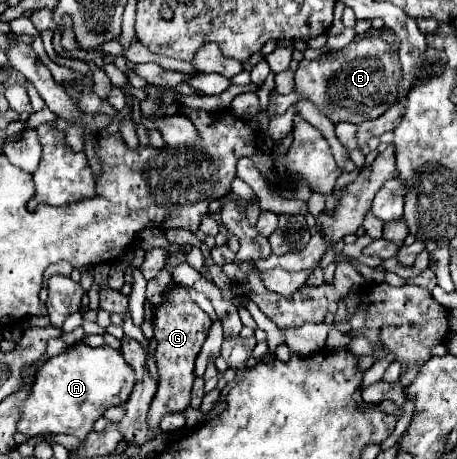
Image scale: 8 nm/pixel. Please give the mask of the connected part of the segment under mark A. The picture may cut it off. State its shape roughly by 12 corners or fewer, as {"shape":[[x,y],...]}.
{"shape":[[69,346],[39,368],[17,432],[83,442],[127,402],[111,346]]}

